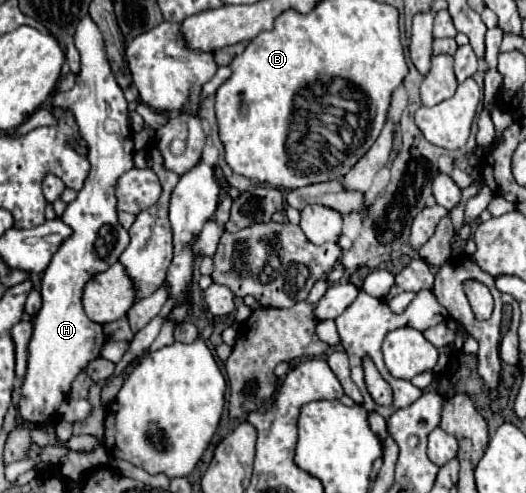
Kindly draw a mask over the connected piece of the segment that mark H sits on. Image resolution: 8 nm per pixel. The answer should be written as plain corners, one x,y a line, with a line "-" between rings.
84,18
74,34
74,44
80,52
82,70
76,76
76,86
54,96
54,106
70,110
80,128
80,136
88,146
90,172
76,200
68,204
62,220
72,228
72,236
54,254
42,278
42,308
34,318
32,338
28,342
28,368
22,380
22,396
18,416
32,426
54,424
60,404
70,396
70,386
78,372
86,370
100,356
106,342
100,324
92,322
82,310
82,288
96,274
118,262
120,254
130,244
130,234
118,222
116,184
118,178
134,168
134,142
128,128
128,102
122,88
114,80
100,30
90,18

